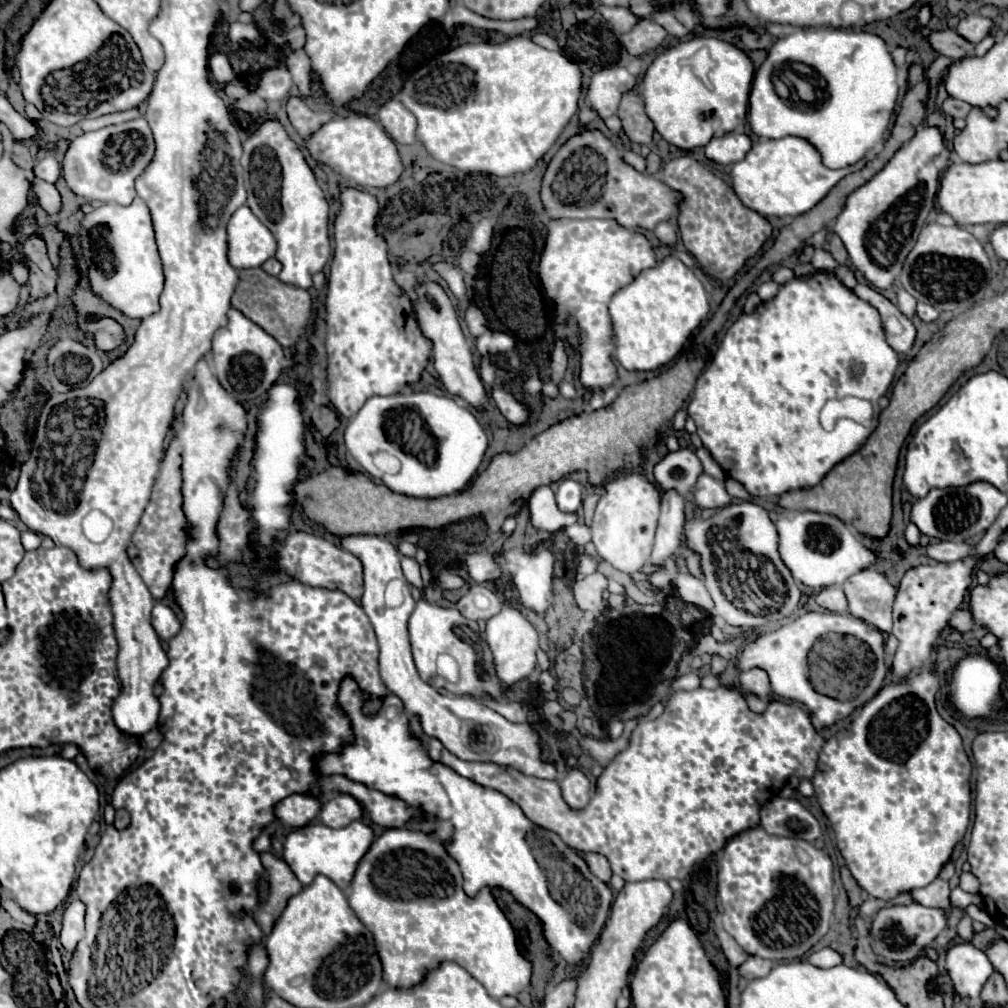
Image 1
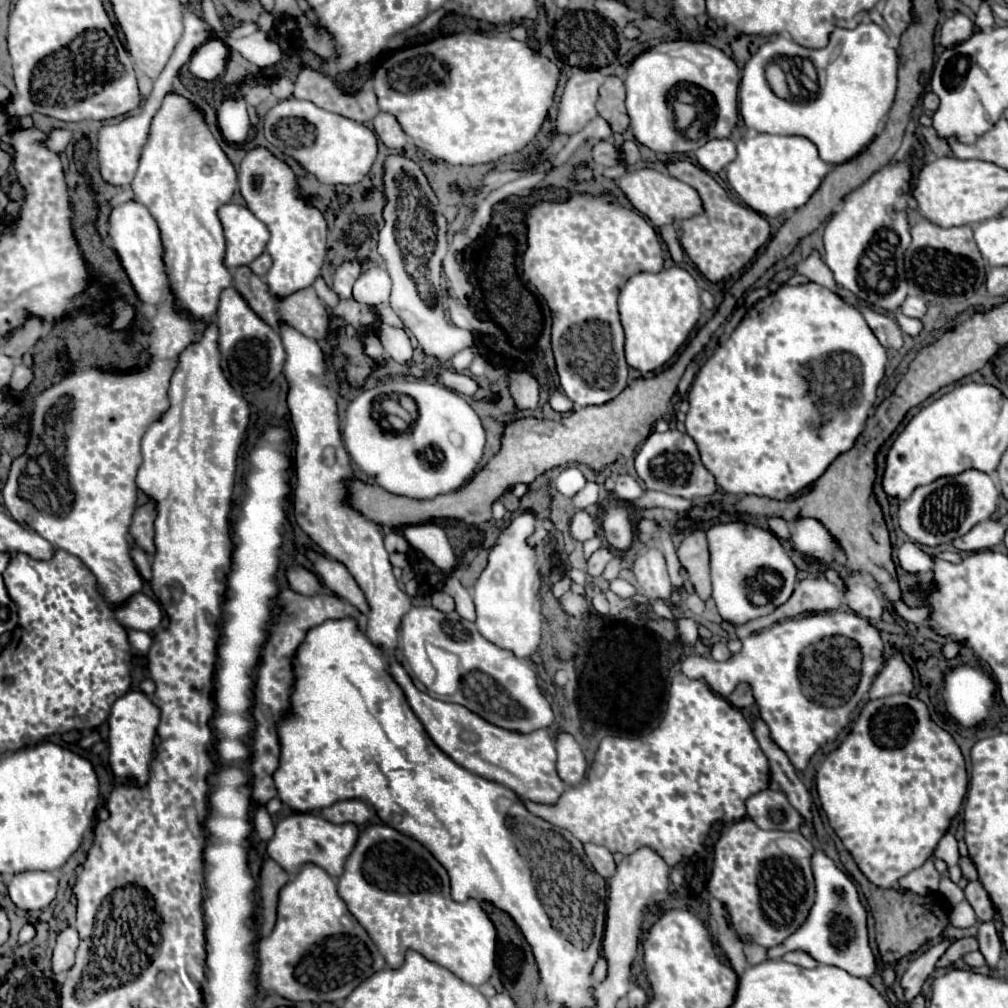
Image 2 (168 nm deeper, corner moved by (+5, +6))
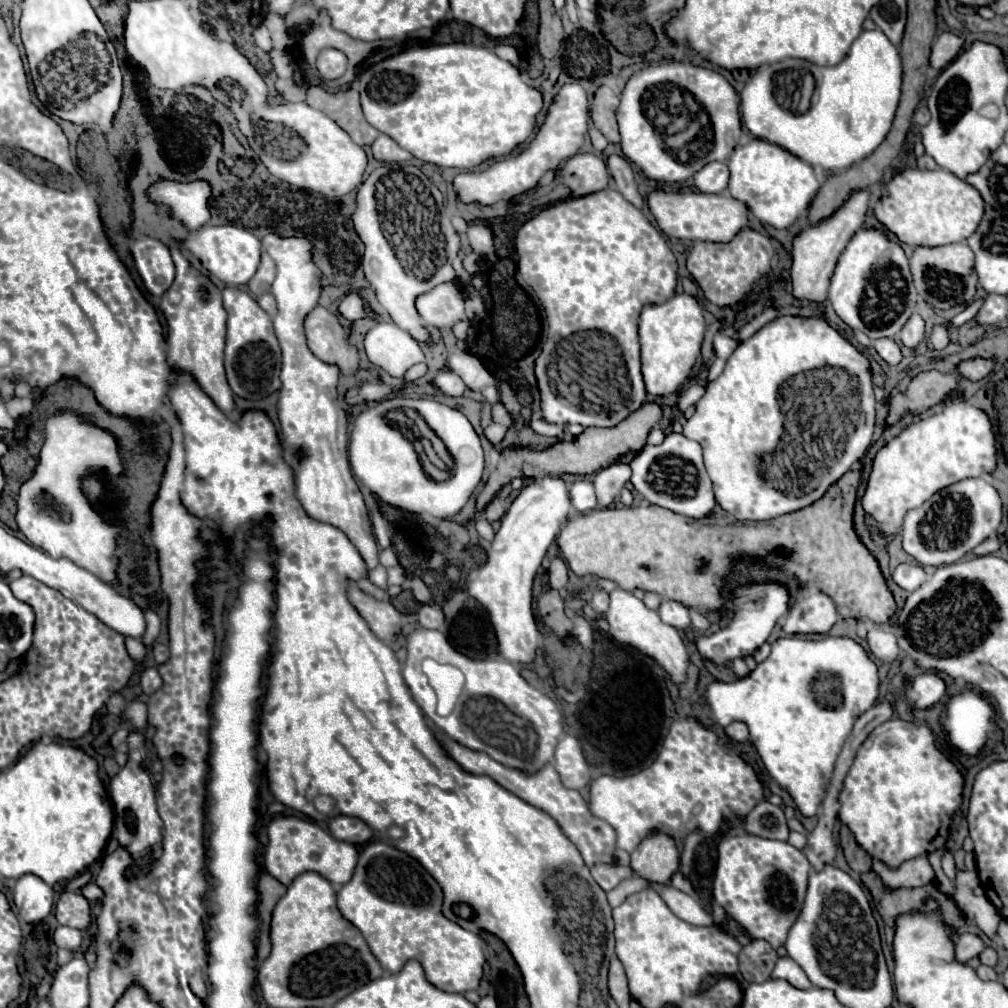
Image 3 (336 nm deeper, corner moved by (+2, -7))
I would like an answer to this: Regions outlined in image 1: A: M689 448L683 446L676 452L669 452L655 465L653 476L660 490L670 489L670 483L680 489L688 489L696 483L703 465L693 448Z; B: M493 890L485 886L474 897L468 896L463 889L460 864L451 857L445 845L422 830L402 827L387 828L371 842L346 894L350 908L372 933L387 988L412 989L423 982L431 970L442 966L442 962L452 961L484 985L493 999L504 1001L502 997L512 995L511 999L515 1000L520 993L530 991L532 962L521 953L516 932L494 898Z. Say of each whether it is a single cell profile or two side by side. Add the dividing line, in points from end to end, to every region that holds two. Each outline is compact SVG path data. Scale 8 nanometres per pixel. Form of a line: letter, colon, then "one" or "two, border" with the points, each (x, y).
A: one
B: one

